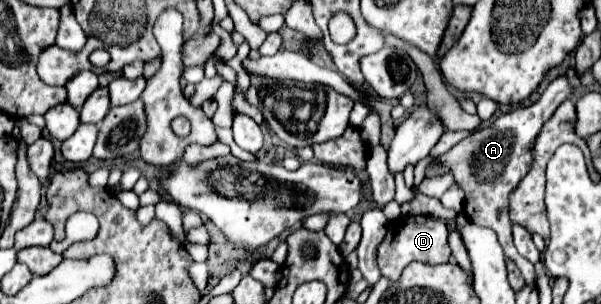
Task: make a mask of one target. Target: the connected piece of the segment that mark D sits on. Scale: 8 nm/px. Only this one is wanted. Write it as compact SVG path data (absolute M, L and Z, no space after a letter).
M406 216L398 220L398 228L392 226L378 250L378 266L382 276L390 278L392 282L400 278L402 270L410 262L424 262L424 264L444 264L450 262L450 248L448 248L448 226L446 222L434 216Z

